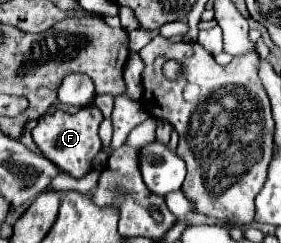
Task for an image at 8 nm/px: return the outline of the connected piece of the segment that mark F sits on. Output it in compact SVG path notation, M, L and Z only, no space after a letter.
M87 105L79 109L77 113L65 113L65 111L55 111L53 115L41 117L37 127L31 131L35 145L41 149L41 153L55 161L57 167L67 171L73 177L83 177L89 171L91 159L101 151L101 139L97 135L101 123L101 111L95 105Z

